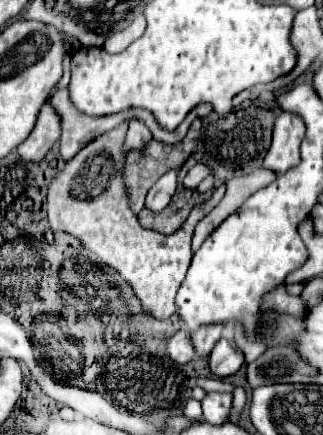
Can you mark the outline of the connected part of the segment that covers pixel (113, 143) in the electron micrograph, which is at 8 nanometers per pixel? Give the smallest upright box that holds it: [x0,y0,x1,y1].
[48,123,198,319]

